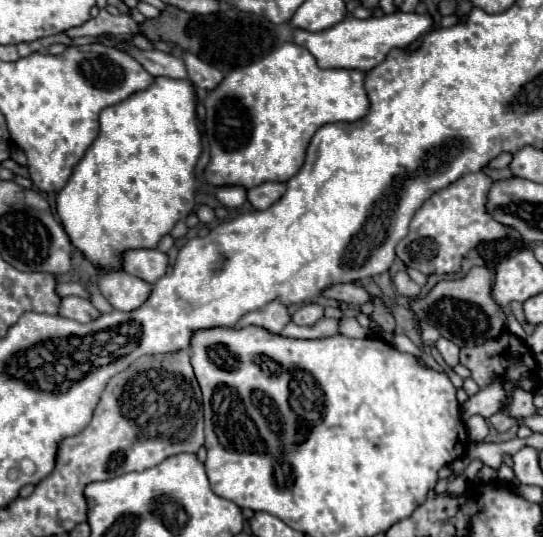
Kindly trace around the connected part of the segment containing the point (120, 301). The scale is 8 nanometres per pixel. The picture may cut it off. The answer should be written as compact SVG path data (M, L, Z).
M107 271L99 275L97 285L101 295L119 311L139 309L153 289L151 283L123 271Z

